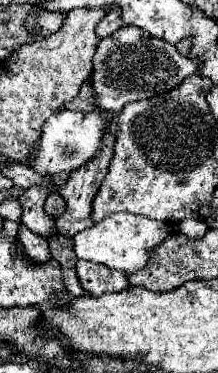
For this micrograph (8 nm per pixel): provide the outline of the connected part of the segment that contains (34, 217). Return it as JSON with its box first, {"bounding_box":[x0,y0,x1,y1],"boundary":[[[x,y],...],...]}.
{"bounding_box":[18,187,54,237],"boundary":[[[30,187],[18,197],[18,203],[22,205],[20,221],[30,231],[34,231],[42,237],[50,237],[50,233],[54,231],[54,221],[50,221],[50,217],[44,213],[46,197],[48,197],[48,189],[44,189],[44,187]]]}

